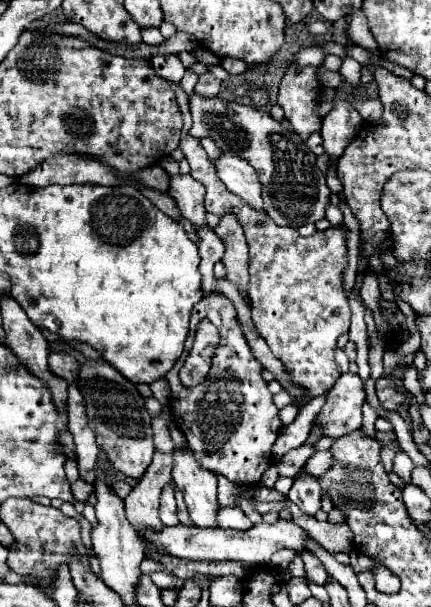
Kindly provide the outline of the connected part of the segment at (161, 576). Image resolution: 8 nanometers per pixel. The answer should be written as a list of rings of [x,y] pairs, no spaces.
[[[154,572],[154,574],[150,574],[150,578],[152,578],[152,582],[158,586],[158,588],[174,588],[174,584],[176,584],[176,576],[172,576],[172,574],[168,574],[168,572]]]

